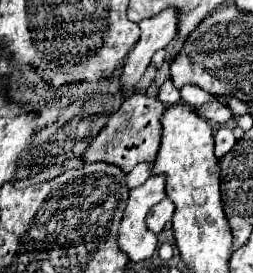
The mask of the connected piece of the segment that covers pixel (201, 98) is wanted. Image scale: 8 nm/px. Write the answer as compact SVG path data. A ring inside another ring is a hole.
M184 86L184 88L180 90L180 94L182 94L182 100L186 100L186 104L190 104L190 106L194 106L194 108L204 106L206 102L216 100L216 96L206 94L206 92L204 92L202 88L198 88L198 86Z

